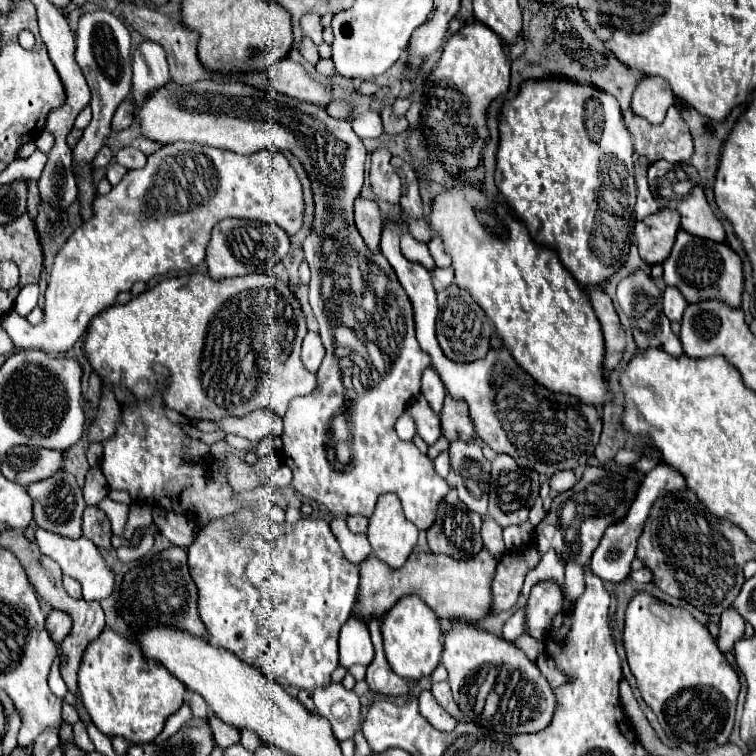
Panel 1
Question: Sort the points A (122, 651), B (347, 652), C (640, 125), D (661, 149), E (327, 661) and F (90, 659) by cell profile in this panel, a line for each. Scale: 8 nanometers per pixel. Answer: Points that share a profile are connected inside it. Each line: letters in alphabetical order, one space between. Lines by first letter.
A F
B
C D
E

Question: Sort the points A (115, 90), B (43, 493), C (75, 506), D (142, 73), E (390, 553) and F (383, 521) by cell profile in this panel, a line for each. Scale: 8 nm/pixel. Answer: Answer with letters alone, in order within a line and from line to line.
A
B C
D
E F

